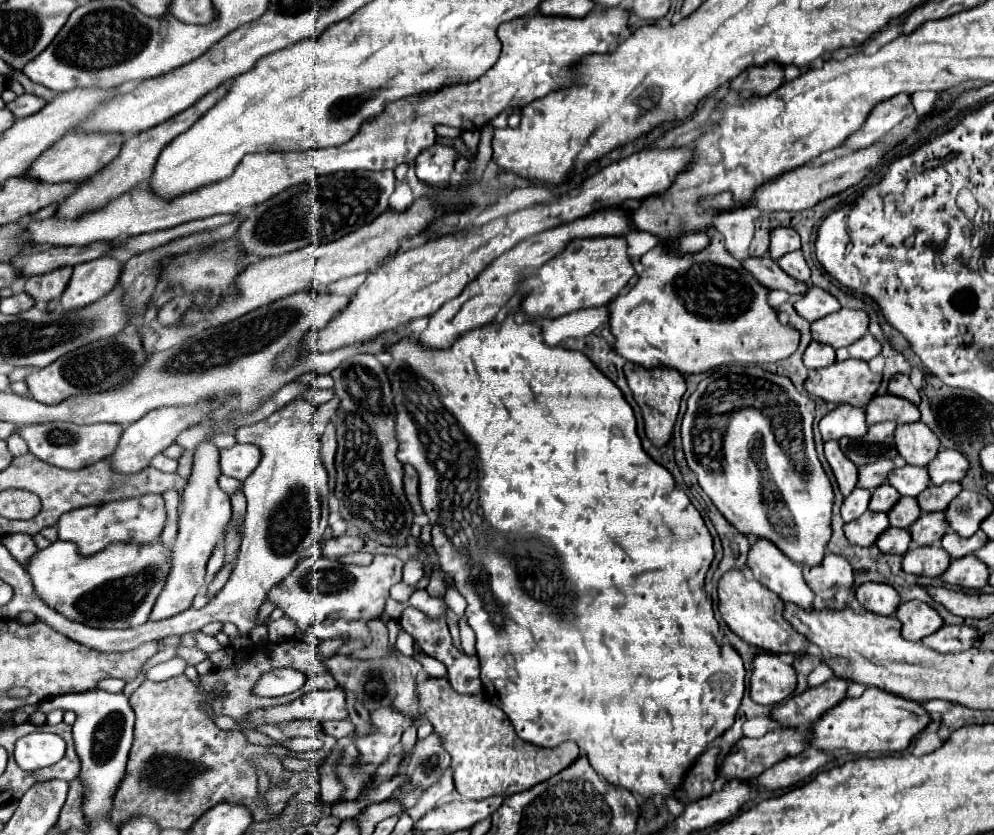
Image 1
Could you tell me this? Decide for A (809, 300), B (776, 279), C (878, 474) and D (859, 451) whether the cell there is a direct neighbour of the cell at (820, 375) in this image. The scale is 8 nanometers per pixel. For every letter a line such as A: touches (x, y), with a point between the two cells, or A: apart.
A: apart
B: apart
C: apart
D: apart

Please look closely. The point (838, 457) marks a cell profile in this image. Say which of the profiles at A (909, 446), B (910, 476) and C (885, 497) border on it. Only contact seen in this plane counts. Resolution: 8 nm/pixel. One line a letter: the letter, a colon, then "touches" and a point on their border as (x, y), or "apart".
A: apart
B: apart
C: apart

